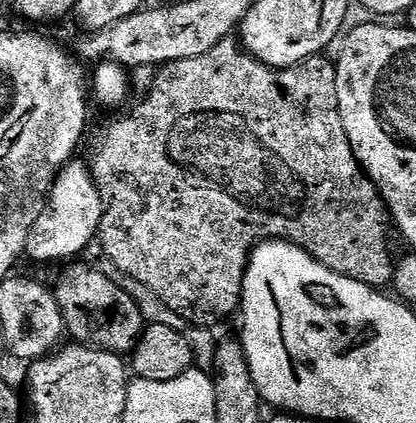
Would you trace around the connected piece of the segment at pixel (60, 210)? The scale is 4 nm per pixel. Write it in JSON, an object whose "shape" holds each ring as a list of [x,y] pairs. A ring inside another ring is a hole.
{"shape":[[[71,161],[59,171],[54,186],[51,187],[45,211],[39,215],[36,225],[32,225],[30,236],[26,242],[26,255],[40,263],[54,263],[57,259],[70,259],[78,255],[90,242],[95,242],[98,227],[102,224],[102,194],[94,184],[91,168],[79,161]]]}

